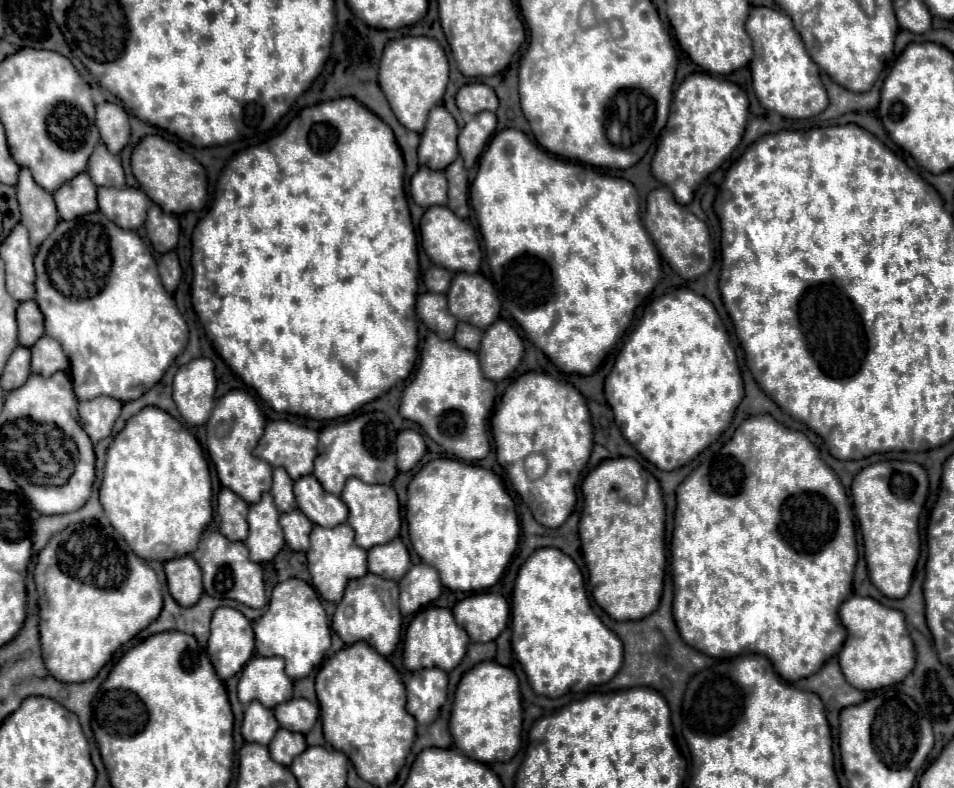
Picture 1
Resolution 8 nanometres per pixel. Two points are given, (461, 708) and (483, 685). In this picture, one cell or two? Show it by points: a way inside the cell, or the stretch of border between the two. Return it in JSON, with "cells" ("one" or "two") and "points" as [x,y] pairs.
{"cells":"one","points":[[474,699]]}

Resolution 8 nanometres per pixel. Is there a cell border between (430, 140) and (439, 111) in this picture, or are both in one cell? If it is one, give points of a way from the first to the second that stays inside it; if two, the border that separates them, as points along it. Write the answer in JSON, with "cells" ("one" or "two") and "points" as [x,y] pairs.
{"cells":"one","points":[[430,126]]}

